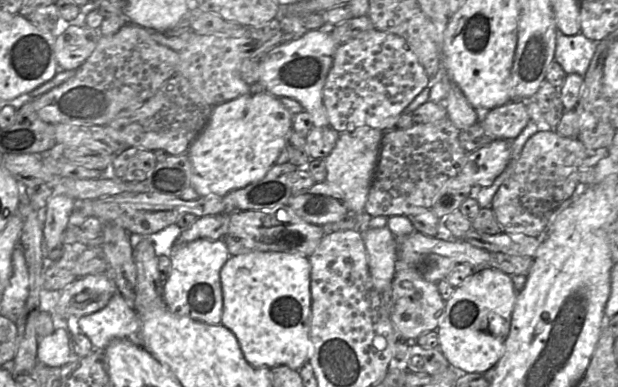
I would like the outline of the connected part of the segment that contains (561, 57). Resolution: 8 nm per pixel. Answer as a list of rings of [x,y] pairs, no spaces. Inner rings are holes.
[[[557,29],[554,60],[566,74],[579,74],[584,77],[596,52],[598,42],[579,33],[567,36]]]

